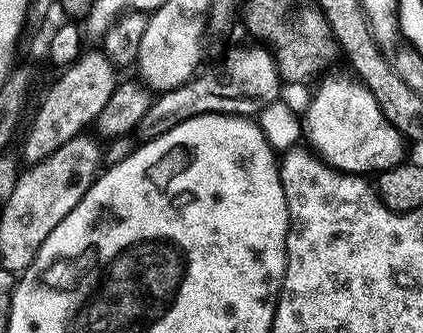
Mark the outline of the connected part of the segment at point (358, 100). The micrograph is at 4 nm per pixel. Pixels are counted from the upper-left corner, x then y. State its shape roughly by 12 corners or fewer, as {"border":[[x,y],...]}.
{"border":[[348,78],[312,96],[305,138],[335,170],[371,176],[405,139]]}

